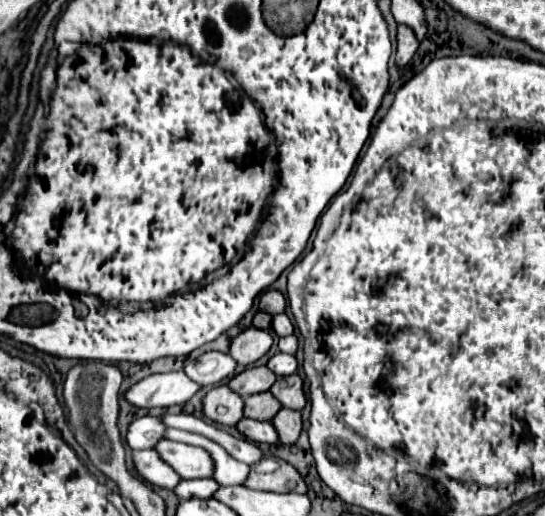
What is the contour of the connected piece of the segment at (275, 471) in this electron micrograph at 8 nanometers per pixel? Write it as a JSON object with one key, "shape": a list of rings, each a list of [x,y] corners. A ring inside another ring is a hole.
{"shape":[[[267,455],[257,465],[253,465],[249,481],[245,481],[245,485],[249,489],[273,493],[307,493],[309,489],[301,473],[293,465],[275,455]]]}

